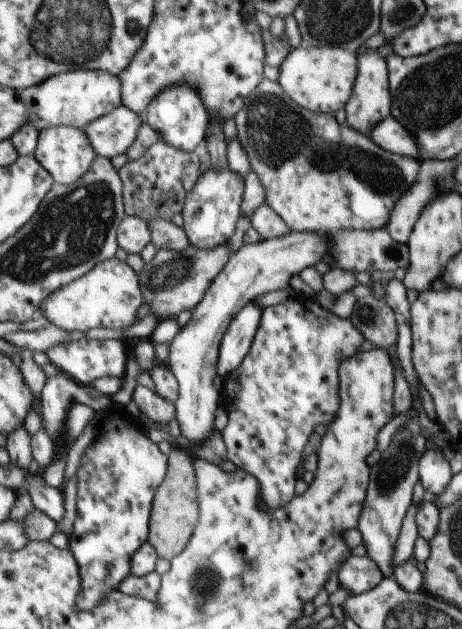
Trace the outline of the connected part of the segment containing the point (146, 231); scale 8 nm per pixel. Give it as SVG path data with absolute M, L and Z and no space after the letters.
M128 214L127 220L121 224L118 231L118 242L128 253L141 254L154 239L150 222L142 216Z

